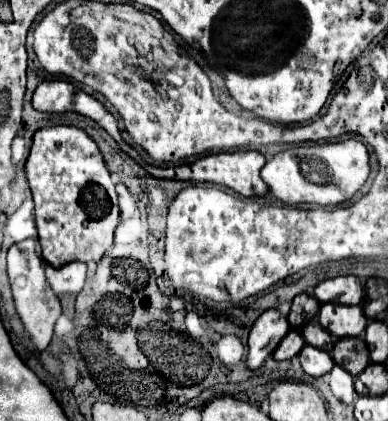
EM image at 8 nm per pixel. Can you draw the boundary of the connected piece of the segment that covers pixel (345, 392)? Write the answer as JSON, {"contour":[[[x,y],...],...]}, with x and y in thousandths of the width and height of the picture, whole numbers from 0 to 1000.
{"contour":[[[861,869],[845,888],[845,912],[856,936],[881,950],[887,960],[907,960],[918,950],[918,931],[912,931],[912,898],[907,888],[887,884],[876,869]]]}

